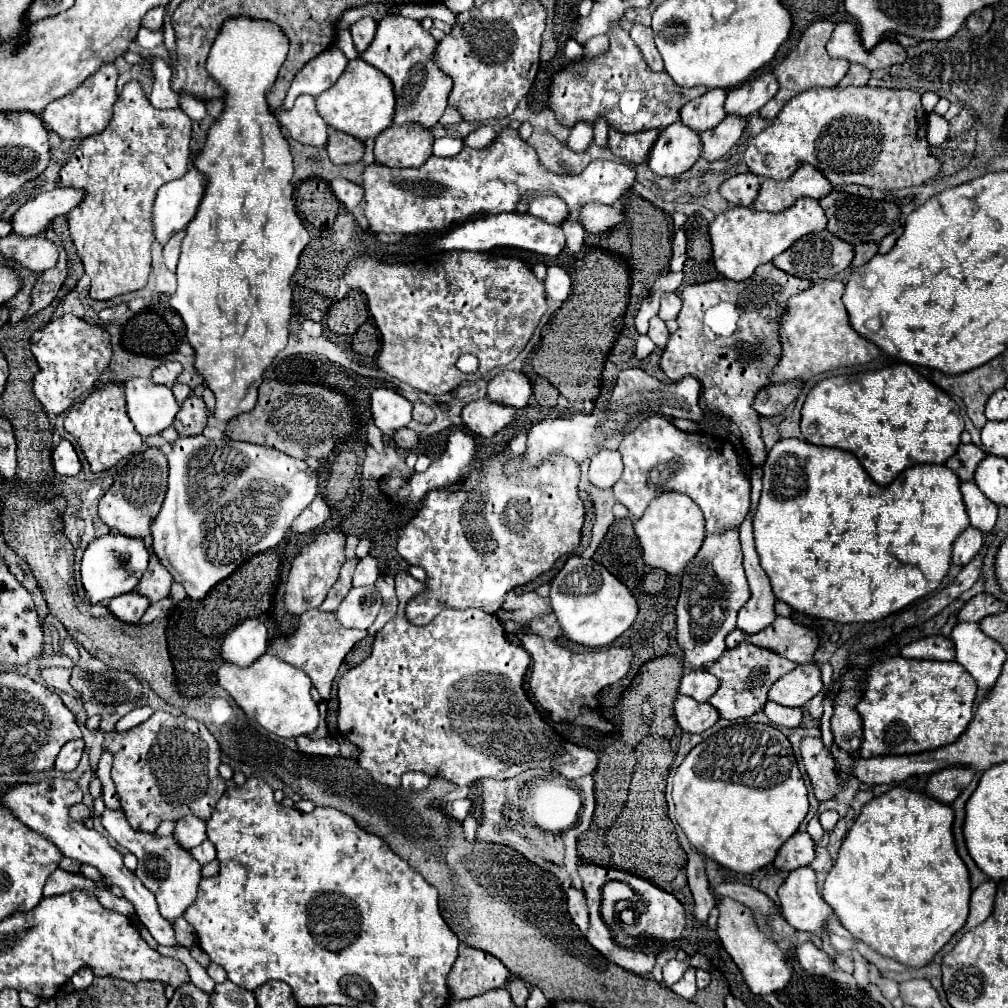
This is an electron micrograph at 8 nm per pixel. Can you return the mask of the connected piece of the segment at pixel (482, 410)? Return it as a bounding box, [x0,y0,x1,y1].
[462,398,516,438]

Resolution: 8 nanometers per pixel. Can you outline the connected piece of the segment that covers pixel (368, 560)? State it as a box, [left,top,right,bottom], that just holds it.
[354,556,378,586]

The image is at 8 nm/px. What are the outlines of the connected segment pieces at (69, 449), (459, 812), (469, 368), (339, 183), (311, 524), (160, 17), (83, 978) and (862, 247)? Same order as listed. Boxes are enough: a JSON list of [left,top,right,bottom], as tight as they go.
[[52,440,82,476],[444,800,472,820],[456,354,478,372],[328,178,364,210],[292,494,332,532],[142,8,164,30],[72,968,96,990],[852,242,878,266]]

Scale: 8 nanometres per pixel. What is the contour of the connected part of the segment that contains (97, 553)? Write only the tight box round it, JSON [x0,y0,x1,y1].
[80,534,150,604]

